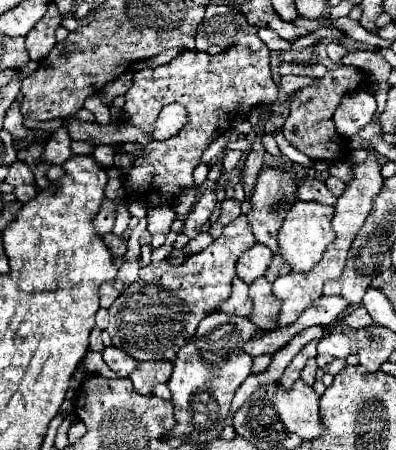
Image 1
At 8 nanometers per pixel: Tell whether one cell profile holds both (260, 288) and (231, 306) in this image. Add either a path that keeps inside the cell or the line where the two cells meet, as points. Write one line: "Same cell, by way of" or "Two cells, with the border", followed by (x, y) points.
Two cells, with the border (248, 284), (249, 299), (252, 301), (252, 309), (248, 318)

